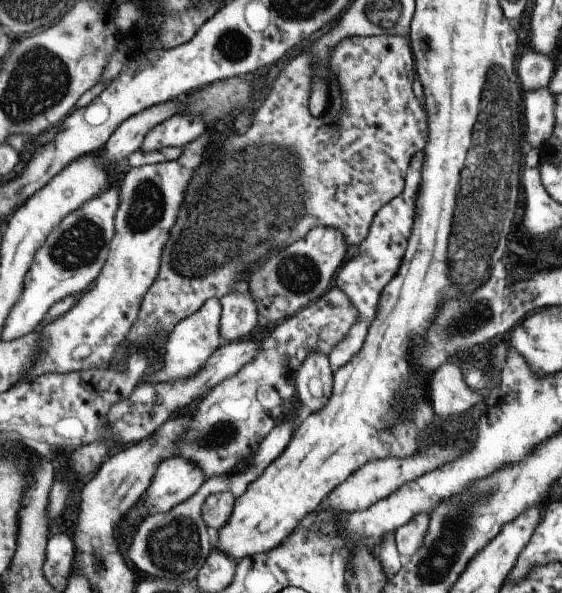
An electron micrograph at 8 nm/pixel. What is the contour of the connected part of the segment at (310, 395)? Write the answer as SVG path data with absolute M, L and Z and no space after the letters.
M313 351L306 354L295 377L294 395L310 414L321 410L332 393L332 370L328 357Z

